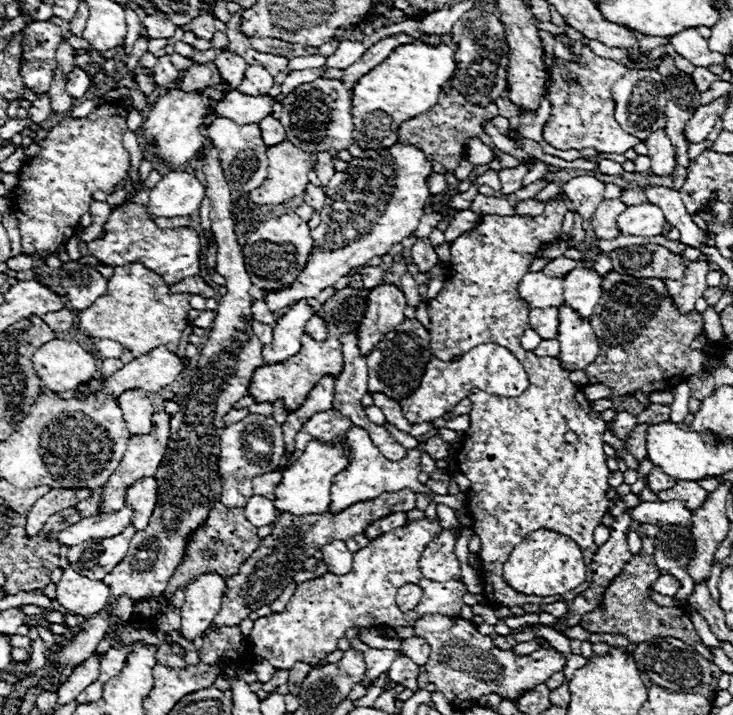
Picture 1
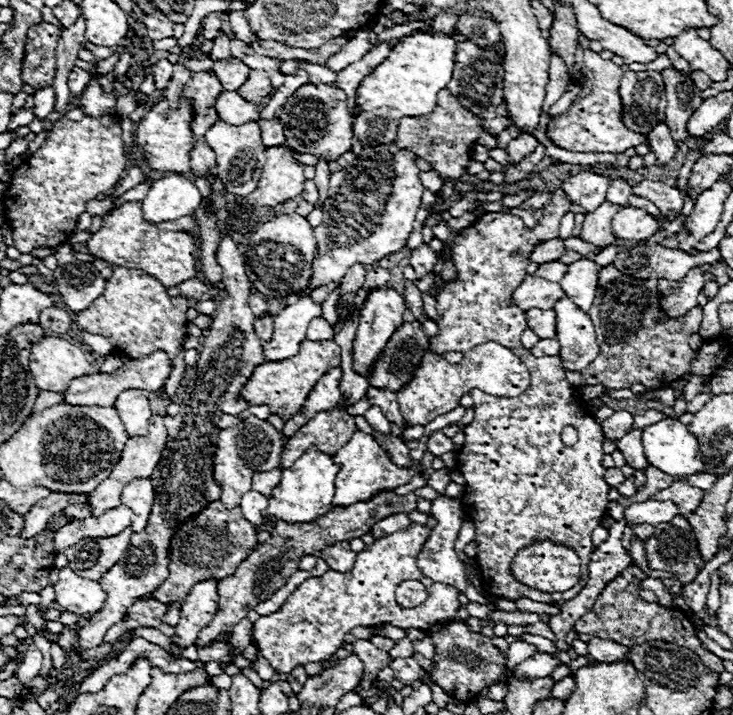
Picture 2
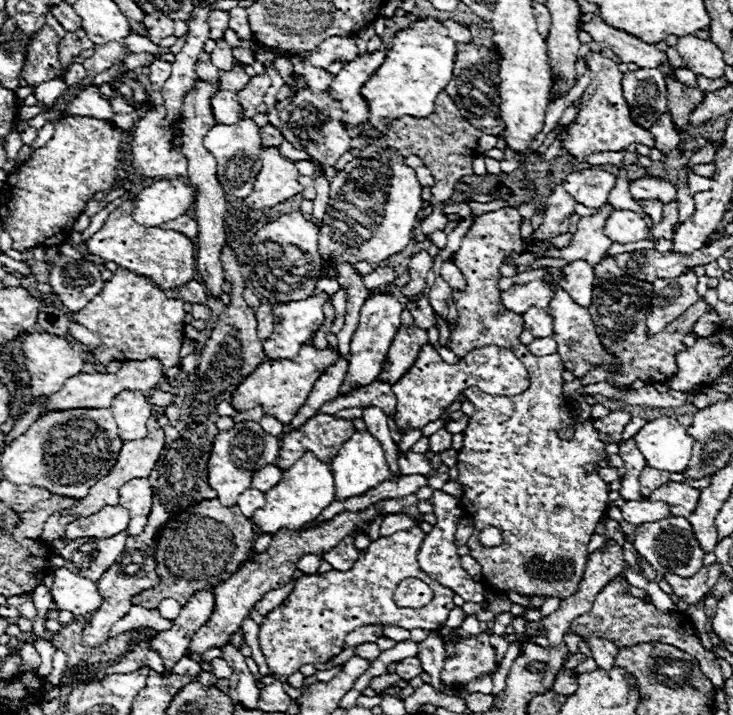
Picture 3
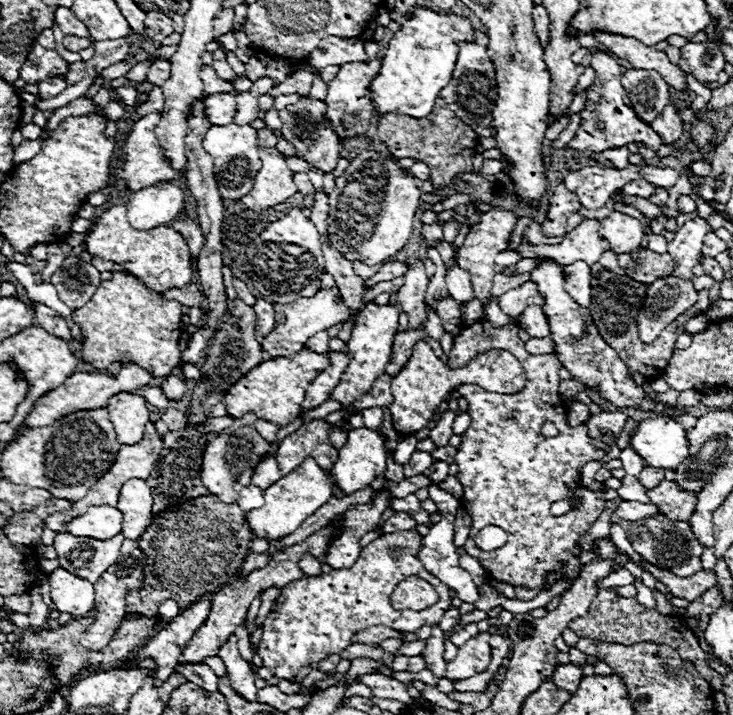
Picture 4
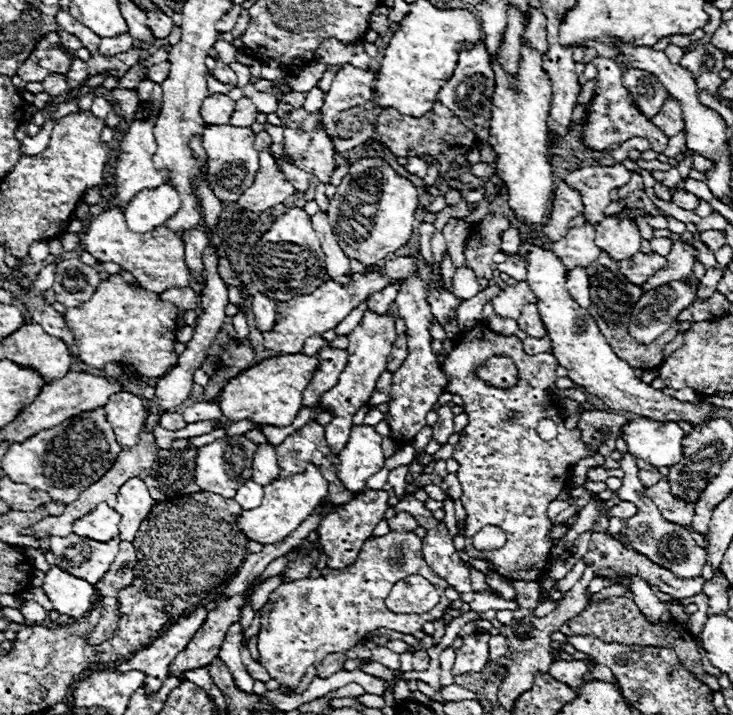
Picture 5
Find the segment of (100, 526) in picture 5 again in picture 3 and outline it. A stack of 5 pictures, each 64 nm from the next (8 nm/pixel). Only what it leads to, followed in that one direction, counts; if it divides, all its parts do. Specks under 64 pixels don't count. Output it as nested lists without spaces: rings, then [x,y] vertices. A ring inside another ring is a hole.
[[[104,506],[96,514],[88,518],[78,518],[70,524],[66,524],[66,538],[76,540],[76,538],[108,538],[116,536],[118,532],[126,530],[128,526],[128,512],[120,506]]]

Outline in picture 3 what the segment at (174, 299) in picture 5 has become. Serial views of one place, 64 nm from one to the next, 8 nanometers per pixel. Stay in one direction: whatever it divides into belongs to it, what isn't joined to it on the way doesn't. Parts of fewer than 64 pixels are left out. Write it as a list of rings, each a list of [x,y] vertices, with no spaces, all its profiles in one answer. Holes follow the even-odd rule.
[[[192,280],[180,288],[172,288],[172,290],[166,290],[164,292],[168,298],[176,298],[176,300],[184,300],[184,302],[190,302],[190,304],[204,304],[208,300],[208,292],[204,288],[204,284]]]

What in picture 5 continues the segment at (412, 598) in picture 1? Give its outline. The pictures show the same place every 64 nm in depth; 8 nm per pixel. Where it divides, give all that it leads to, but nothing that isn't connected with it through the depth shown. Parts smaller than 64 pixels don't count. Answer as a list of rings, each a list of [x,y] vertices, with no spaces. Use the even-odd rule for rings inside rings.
[[[408,576],[394,584],[386,598],[386,608],[402,614],[422,614],[438,604],[438,592],[422,576]]]

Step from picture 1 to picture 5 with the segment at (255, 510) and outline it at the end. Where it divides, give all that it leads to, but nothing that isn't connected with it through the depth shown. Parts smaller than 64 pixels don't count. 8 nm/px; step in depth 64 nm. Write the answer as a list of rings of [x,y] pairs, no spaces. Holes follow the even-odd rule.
[[[248,480],[248,482],[244,482],[244,484],[238,488],[234,500],[236,500],[242,508],[256,508],[256,506],[260,506],[260,502],[262,502],[262,486],[256,484],[254,480]]]

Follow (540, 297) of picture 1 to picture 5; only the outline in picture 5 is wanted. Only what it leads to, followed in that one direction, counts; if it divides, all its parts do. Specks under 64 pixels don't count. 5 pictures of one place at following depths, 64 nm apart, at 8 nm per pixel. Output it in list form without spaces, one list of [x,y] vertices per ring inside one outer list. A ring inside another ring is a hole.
[[[524,280],[518,282],[516,286],[506,286],[496,298],[492,298],[496,314],[502,318],[514,318],[514,320],[518,320],[524,304],[528,302],[536,302],[536,296]]]

